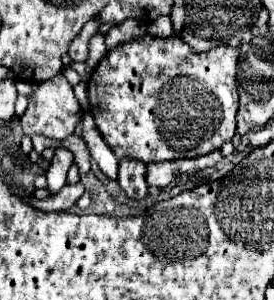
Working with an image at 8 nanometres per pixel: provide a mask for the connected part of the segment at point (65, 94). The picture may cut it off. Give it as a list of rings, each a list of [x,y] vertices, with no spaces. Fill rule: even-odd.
[[[61,74],[59,78],[53,78],[51,82],[39,82],[33,84],[33,94],[29,96],[29,108],[21,116],[21,126],[25,128],[27,136],[47,136],[55,140],[63,140],[65,136],[71,136],[75,130],[75,124],[81,120],[81,108],[73,94],[73,86],[65,80]]]

